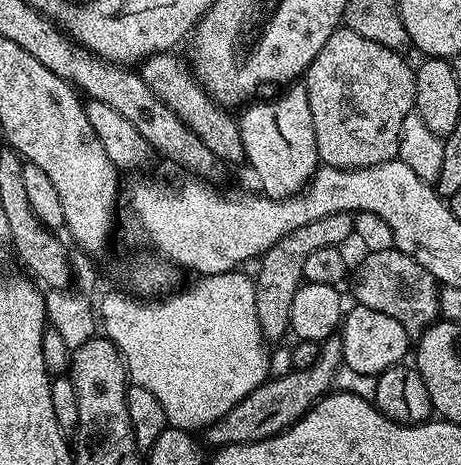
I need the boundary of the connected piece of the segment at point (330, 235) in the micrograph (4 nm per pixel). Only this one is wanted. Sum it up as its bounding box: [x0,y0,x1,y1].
[255,212,353,342]

